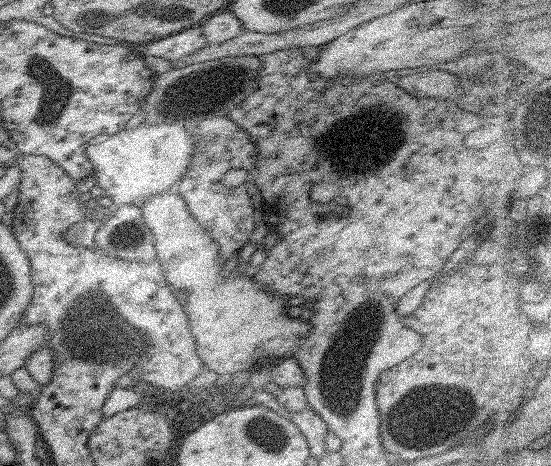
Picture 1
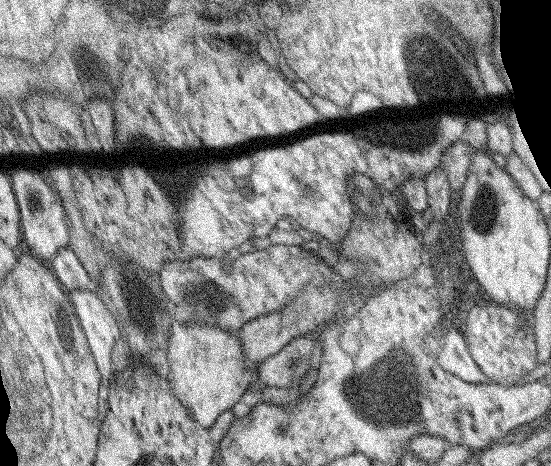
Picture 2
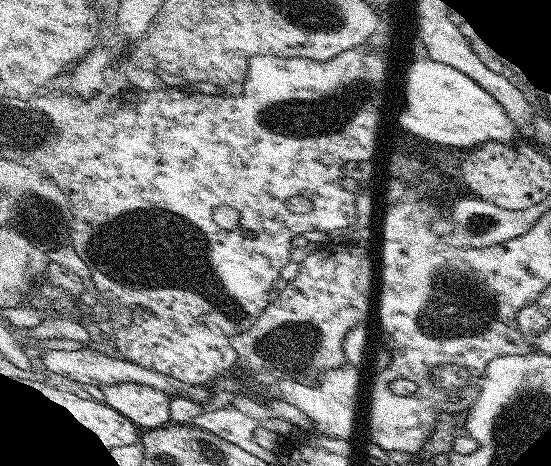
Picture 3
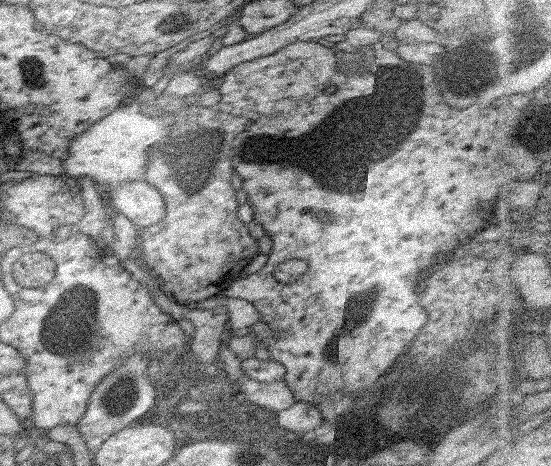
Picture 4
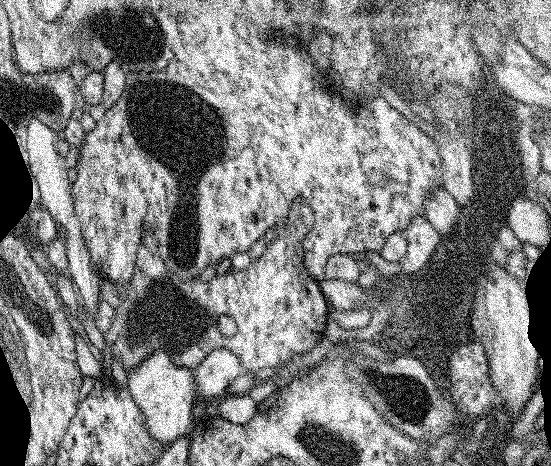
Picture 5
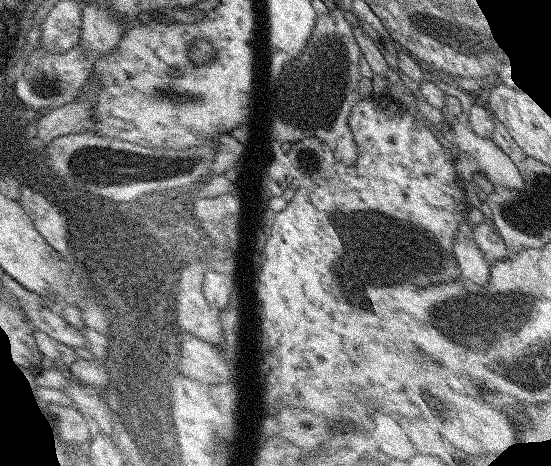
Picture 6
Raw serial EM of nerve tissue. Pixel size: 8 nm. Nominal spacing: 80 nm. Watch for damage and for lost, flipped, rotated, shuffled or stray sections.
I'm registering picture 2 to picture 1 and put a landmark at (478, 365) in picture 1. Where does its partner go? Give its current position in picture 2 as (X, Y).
(377, 28)

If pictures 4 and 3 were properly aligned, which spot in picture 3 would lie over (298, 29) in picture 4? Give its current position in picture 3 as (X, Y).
(126, 377)

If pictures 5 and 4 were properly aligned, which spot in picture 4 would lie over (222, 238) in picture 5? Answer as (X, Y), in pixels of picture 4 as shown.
(258, 186)

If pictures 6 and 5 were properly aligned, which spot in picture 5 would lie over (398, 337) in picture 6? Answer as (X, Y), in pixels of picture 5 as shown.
(197, 49)

